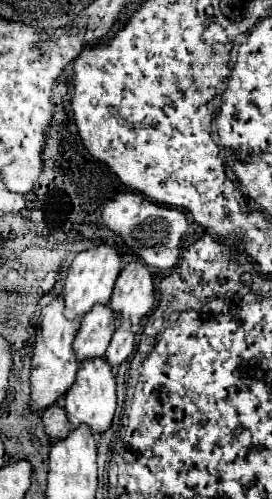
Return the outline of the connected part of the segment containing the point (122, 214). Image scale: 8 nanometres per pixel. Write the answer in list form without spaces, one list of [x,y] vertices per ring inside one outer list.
[[[120,193],[112,201],[108,201],[104,207],[104,221],[124,239],[130,249],[134,249],[134,253],[142,261],[146,261],[146,265],[158,269],[170,269],[172,265],[176,265],[182,251],[182,245],[178,245],[178,241],[186,237],[190,227],[188,217],[182,209],[158,205],[138,193]]]

